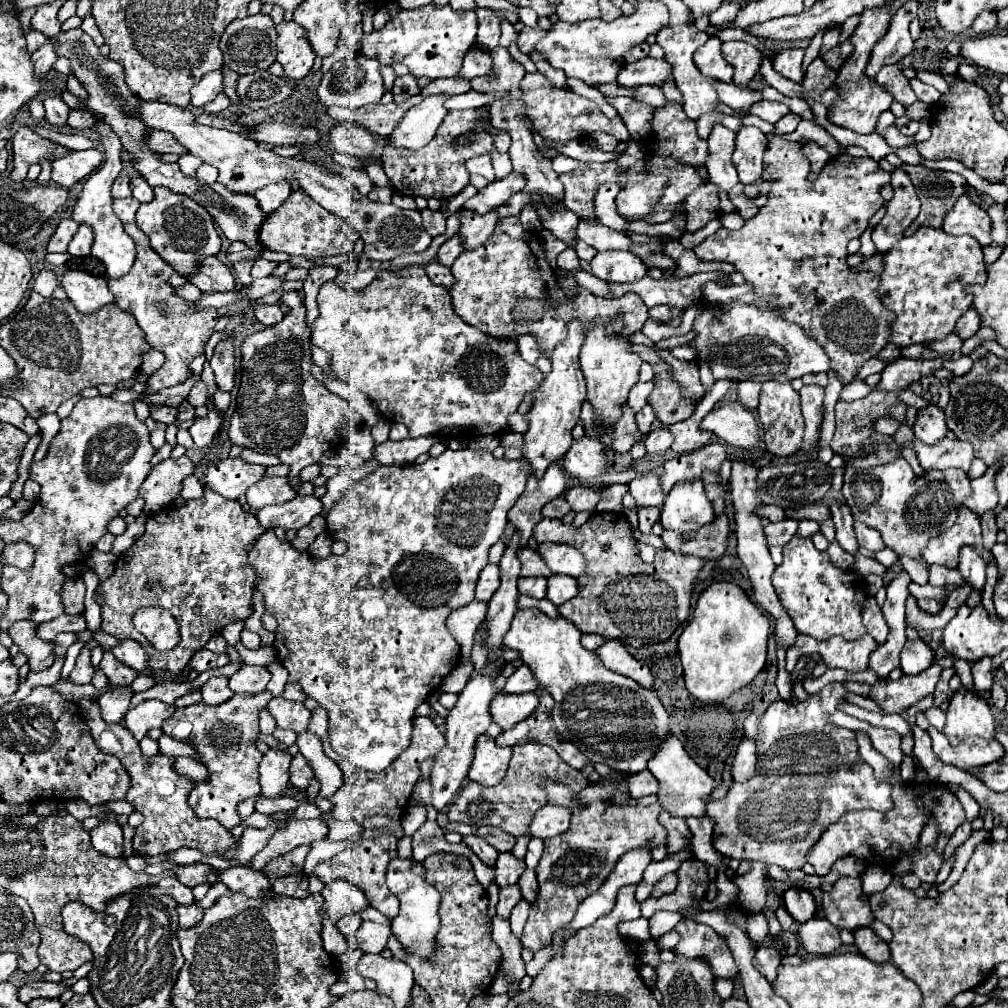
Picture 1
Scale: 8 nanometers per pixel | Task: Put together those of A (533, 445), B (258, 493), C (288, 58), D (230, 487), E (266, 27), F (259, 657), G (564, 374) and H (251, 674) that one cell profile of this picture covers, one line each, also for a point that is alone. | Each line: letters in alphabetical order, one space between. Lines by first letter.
A G
B
C
D
E
F
H

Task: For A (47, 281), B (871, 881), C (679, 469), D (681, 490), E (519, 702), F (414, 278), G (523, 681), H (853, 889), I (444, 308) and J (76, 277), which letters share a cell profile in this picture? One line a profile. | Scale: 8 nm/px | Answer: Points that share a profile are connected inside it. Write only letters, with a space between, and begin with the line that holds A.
A
B
C
D
E
F I
G
H
J

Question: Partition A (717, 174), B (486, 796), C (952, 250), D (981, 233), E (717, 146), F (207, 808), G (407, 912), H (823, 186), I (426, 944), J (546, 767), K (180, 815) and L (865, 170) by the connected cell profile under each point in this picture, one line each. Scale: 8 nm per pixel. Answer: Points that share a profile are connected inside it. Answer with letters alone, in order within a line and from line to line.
A E
B J
C
D
F
G I
H L
K

